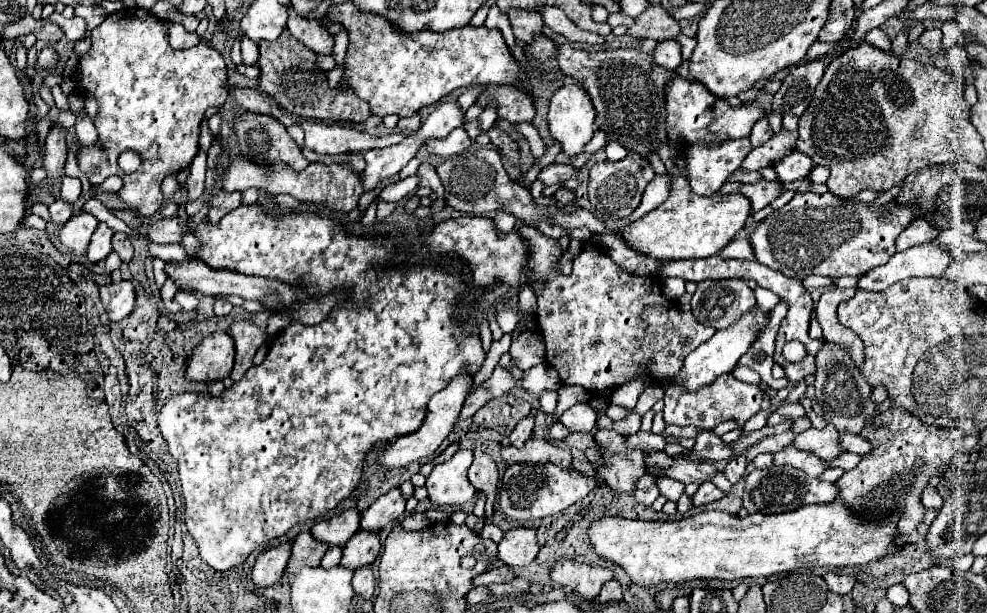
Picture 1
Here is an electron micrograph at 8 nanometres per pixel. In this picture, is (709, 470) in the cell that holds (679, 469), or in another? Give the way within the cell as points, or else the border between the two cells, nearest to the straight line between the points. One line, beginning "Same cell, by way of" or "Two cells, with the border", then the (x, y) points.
Same cell, by way of (693, 473), (703, 475)

